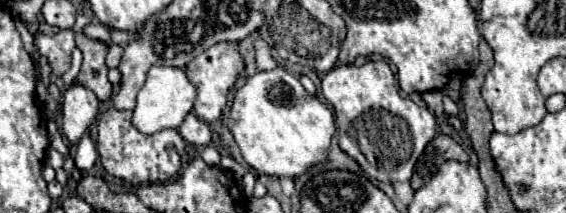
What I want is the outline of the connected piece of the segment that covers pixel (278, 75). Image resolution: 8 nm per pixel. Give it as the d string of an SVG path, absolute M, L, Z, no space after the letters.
M283 67L249 77L235 93L231 117L235 119L233 137L241 155L257 173L299 179L311 167L329 161L331 139L337 131L333 111L315 95L309 95L301 81Z

